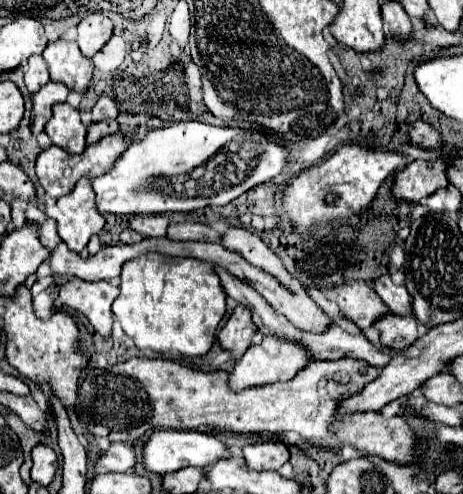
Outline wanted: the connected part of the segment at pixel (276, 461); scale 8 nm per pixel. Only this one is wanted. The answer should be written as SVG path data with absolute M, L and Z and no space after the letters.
M268 441L268 443L254 443L244 447L244 459L250 469L256 471L278 471L288 459L288 447L282 441Z

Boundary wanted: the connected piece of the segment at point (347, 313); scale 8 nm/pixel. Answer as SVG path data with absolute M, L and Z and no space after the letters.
M344 281L338 287L322 289L322 293L330 301L338 303L340 313L346 319L354 321L360 329L370 327L380 317L390 313L390 309L384 305L384 301L380 301L378 293L364 281Z

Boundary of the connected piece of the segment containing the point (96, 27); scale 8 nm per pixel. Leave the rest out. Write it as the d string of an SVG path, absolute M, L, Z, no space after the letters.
M86 15L78 23L76 43L86 57L94 57L112 37L112 21L106 15Z

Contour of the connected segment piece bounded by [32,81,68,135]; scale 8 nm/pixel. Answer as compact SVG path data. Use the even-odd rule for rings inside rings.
M52 81L48 85L44 85L38 93L32 95L32 103L34 103L34 109L32 109L32 133L34 135L44 131L44 125L52 117L52 107L56 103L64 103L66 95L68 95L68 89L64 85L60 85L60 83L52 83Z

